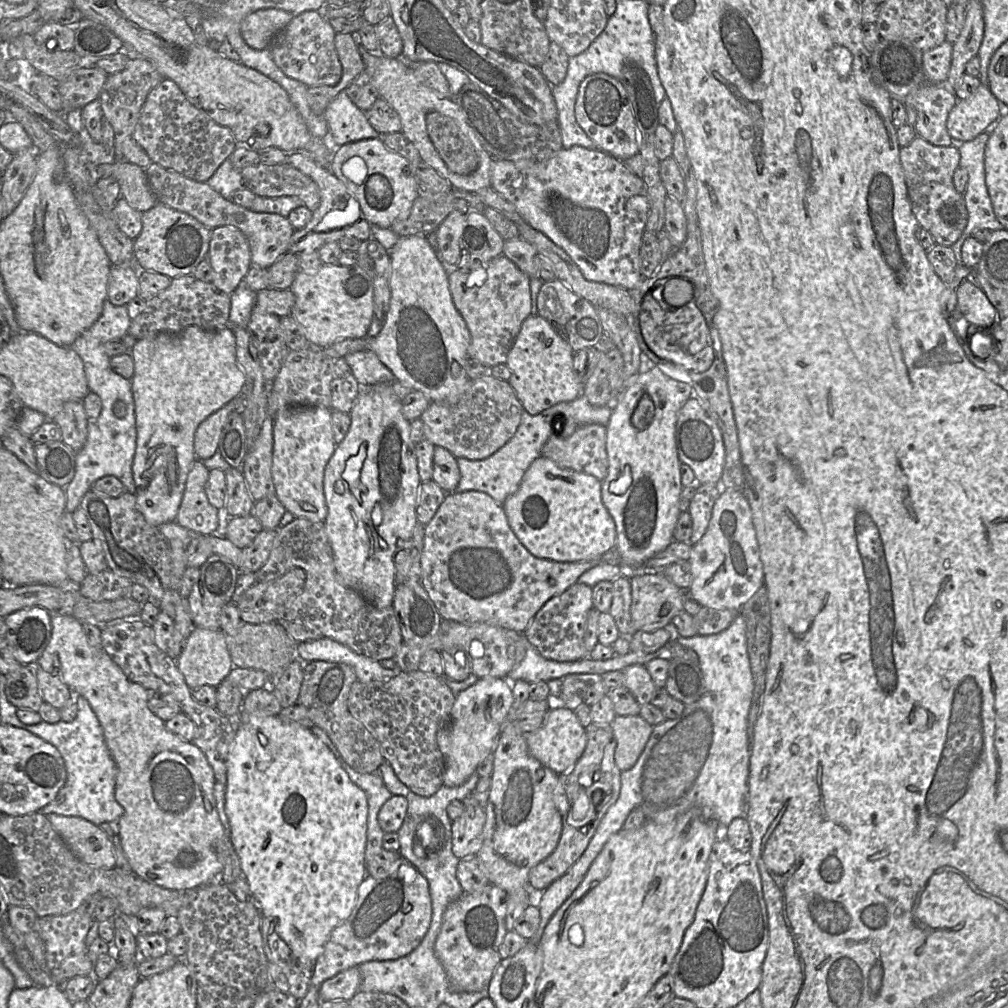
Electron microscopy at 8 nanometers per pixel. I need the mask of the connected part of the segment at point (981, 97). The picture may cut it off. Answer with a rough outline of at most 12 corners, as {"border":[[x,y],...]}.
{"border":[[981,84],[950,111],[951,145],[990,130],[1004,107]]}

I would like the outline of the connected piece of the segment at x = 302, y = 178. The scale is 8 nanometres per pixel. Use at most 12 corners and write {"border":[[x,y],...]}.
{"border":[[289,163],[241,169],[256,196],[296,196],[314,211],[316,183]]}

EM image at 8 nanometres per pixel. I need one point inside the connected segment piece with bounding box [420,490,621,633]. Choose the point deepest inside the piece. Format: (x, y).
(474, 568)

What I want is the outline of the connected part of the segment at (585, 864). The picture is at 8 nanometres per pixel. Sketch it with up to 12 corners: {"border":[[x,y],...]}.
{"border":[[746,620],[674,638],[698,701],[653,727],[583,854],[534,893],[543,934],[634,808],[747,817]]}

